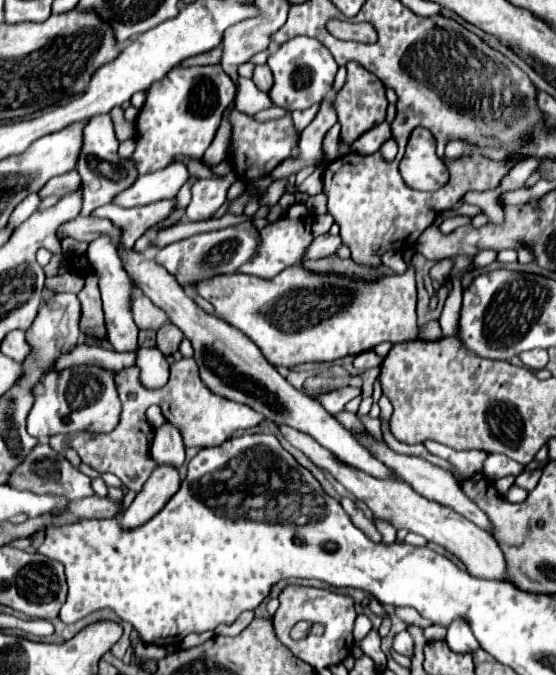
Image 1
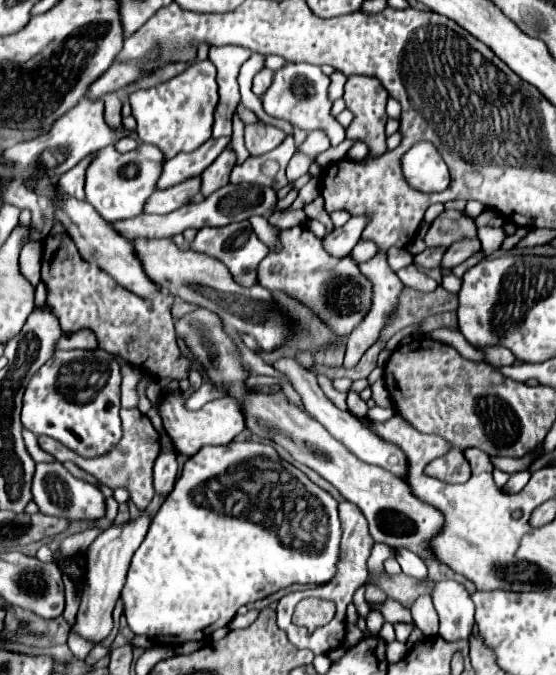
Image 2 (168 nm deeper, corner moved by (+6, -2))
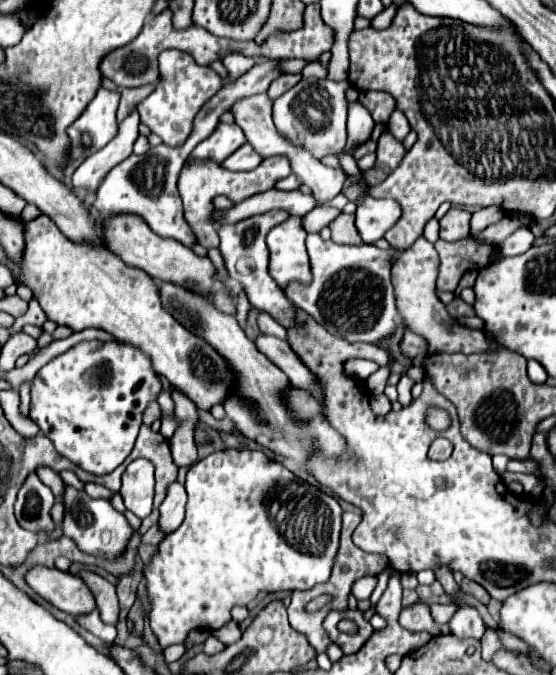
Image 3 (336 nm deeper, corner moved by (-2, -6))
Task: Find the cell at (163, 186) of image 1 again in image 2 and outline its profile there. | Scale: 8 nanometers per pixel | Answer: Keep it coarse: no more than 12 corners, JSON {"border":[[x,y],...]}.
{"border":[[209,138],[167,160],[157,190],[199,176],[231,142]]}

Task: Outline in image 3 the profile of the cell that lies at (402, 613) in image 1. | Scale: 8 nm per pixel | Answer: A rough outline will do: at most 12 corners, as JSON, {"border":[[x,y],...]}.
{"border":[[431,604],[431,616],[437,624],[447,624],[455,608],[449,604]]}

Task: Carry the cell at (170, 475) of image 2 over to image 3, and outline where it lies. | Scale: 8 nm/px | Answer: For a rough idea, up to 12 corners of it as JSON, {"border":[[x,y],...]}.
{"border":[[173,482],[159,508],[165,534],[179,528],[185,516],[187,492]]}

